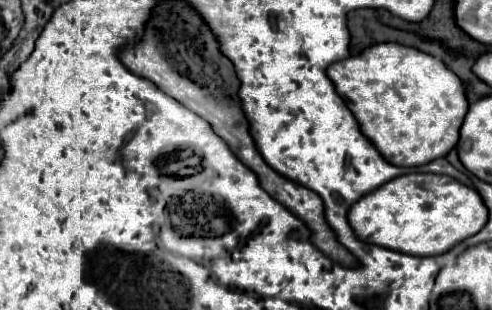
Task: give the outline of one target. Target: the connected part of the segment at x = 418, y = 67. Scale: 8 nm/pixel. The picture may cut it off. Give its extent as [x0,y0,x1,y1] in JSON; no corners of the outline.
[326,42,468,166]

